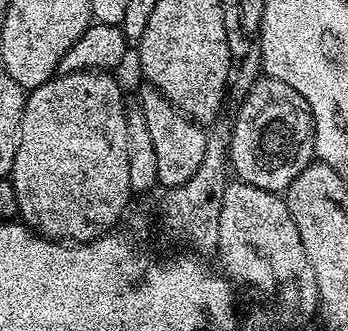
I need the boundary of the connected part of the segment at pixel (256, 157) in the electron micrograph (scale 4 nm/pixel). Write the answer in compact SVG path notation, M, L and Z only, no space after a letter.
M263 76L252 86L255 87L248 92L247 103L240 108L231 130L229 166L238 181L283 192L316 157L315 120L307 102L289 84Z

